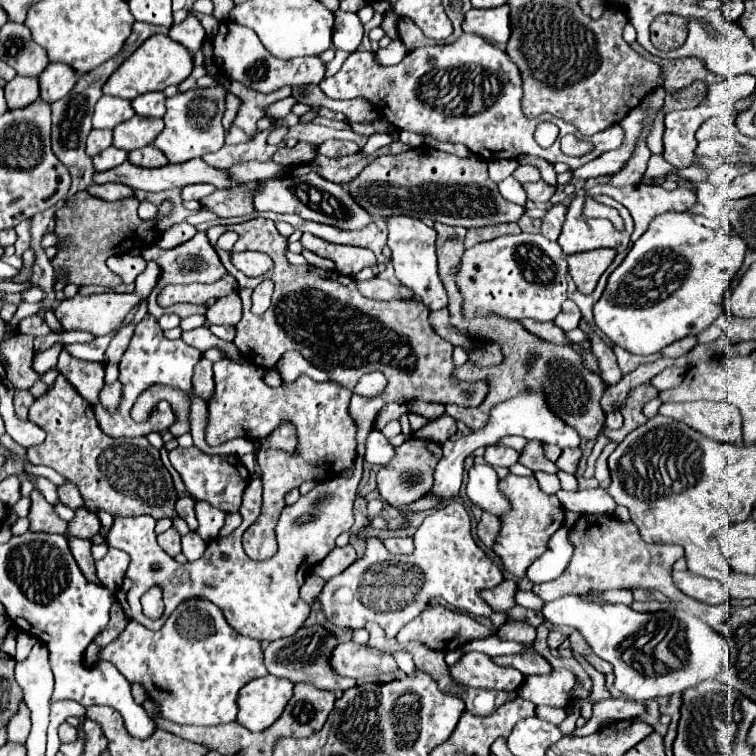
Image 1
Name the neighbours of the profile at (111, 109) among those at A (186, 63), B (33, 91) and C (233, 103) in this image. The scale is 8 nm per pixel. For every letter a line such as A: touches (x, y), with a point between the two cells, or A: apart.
A: touches (117, 96)
B: apart
C: apart

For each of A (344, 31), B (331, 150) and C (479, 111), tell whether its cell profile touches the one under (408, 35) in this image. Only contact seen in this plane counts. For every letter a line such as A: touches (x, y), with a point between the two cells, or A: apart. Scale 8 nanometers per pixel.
A: apart
B: apart
C: touches (423, 46)

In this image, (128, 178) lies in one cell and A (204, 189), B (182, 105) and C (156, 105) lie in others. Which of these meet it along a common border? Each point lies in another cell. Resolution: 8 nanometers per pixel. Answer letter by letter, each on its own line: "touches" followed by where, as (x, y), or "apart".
A: touches (201, 182)
B: touches (185, 161)
C: apart

